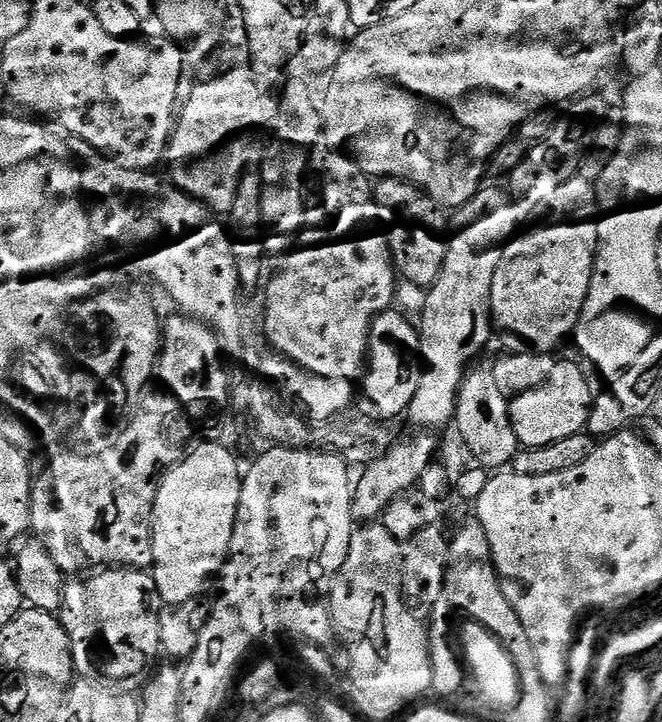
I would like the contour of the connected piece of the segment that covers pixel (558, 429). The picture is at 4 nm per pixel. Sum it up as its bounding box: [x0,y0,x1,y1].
[510,359,594,449]

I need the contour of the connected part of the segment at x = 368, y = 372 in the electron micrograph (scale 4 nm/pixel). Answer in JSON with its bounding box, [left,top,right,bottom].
[358,311,422,422]

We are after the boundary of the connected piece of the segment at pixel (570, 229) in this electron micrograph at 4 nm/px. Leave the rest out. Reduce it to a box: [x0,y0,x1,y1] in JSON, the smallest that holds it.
[492,174,598,353]

